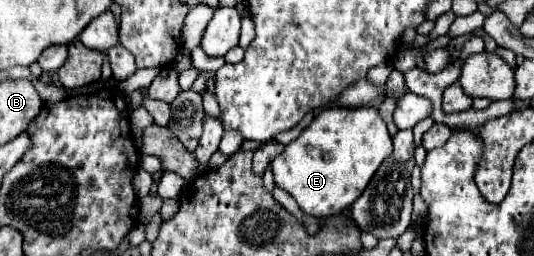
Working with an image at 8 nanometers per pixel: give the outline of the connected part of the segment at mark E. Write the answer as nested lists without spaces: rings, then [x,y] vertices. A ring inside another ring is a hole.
[[[328,107],[272,161],[274,183],[290,193],[306,215],[328,217],[348,209],[362,195],[384,157],[390,157],[390,149],[392,137],[376,107]]]

